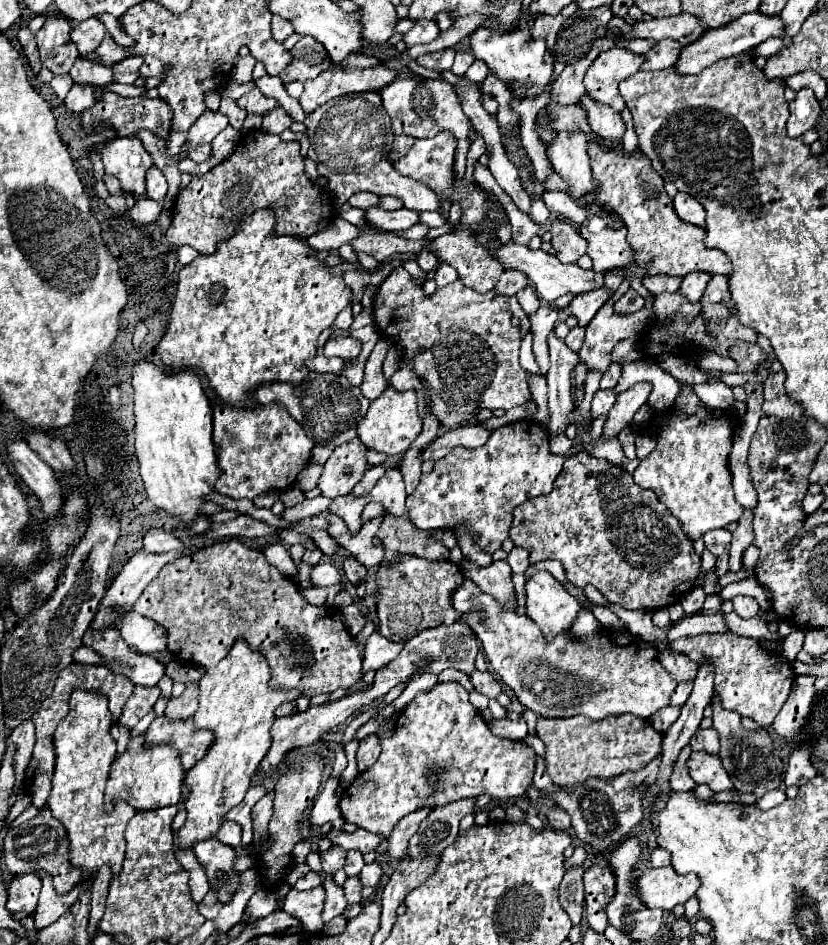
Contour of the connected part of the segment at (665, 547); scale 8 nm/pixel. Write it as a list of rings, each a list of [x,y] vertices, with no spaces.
[[[587,452],[569,456],[555,480],[553,492],[527,500],[513,516],[511,540],[515,546],[531,548],[531,564],[539,560],[559,560],[571,584],[577,588],[591,584],[603,592],[609,602],[619,604],[625,610],[643,608],[653,612],[655,608],[667,608],[679,602],[681,596],[695,586],[695,580],[701,574],[701,556],[693,550],[691,540],[681,530],[681,522],[657,500],[655,492],[637,486],[633,476],[621,466],[593,458]]]

